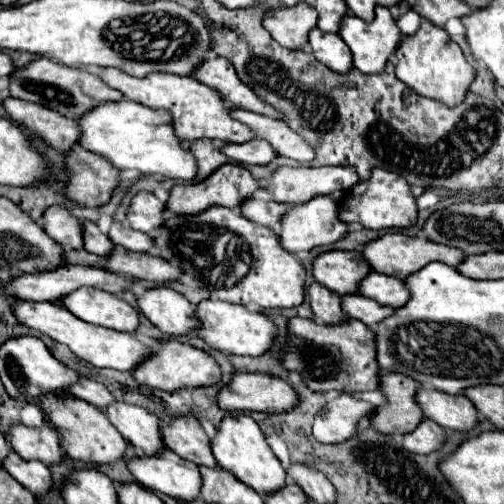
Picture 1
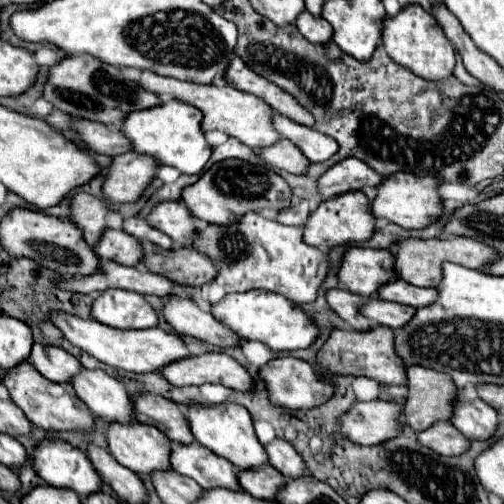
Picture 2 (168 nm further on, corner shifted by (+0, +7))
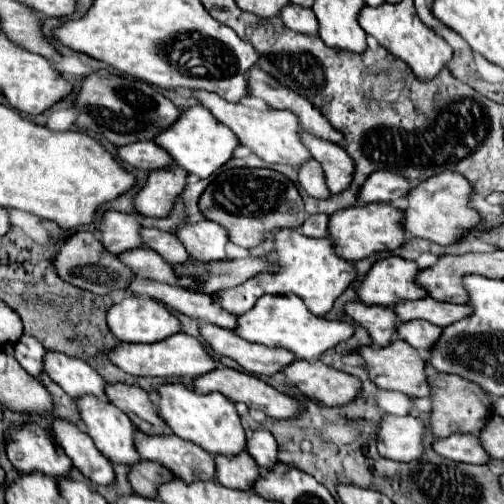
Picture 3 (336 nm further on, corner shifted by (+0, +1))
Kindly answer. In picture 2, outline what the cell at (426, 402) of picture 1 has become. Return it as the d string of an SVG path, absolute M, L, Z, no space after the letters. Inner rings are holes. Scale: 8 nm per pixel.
M461 393L457 397L457 403L453 407L451 423L467 437L477 441L487 441L495 435L495 429L499 425L497 411L493 411L485 401L475 399L467 401Z

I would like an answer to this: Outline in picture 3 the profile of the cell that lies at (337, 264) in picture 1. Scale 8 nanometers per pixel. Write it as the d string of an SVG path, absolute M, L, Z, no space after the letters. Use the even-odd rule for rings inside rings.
M385 257L373 263L357 287L357 297L365 305L395 305L399 299L421 299L427 293L415 285L415 261L403 257Z

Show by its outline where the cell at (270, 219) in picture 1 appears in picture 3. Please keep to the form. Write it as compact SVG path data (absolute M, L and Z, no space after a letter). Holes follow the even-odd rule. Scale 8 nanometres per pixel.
M309 215L301 225L301 231L307 237L327 237L327 219L329 215Z

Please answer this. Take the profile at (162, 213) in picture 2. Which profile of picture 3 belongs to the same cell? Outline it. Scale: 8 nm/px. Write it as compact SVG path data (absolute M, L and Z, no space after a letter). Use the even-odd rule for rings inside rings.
M187 221L175 231L177 239L185 245L187 253L199 261L225 261L227 233L213 221Z

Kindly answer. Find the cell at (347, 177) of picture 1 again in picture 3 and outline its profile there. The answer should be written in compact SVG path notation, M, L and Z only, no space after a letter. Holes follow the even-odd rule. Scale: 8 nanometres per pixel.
M375 171L359 189L357 199L363 203L389 203L393 199L405 197L409 187L411 183L407 179L401 179L401 175L393 175L391 171Z

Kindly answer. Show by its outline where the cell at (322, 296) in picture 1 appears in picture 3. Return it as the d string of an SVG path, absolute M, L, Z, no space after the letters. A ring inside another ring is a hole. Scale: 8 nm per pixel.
M361 301L345 303L343 309L355 323L359 323L361 327L365 327L369 331L373 345L385 347L395 339L397 317L395 317L393 309L385 309L385 307L377 307L377 305L365 305Z

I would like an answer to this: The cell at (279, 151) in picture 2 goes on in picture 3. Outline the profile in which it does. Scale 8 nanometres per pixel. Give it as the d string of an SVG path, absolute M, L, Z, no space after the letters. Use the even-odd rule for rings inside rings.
M309 159L305 161L299 169L297 169L297 179L299 179L299 185L311 195L311 197L317 197L317 199L325 199L329 197L329 189L325 185L325 179L321 175L321 165L315 161L315 159Z

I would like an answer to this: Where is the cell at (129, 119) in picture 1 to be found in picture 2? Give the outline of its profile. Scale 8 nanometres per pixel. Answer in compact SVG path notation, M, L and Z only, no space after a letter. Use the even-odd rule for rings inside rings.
M167 101L153 109L133 111L121 125L121 131L131 139L133 151L155 157L161 165L177 167L181 173L199 173L209 161L213 147L207 143L201 129L203 113L183 101Z

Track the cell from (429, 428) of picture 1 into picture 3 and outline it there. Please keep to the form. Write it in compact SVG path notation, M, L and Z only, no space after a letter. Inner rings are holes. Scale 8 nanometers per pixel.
M453 433L445 439L435 439L433 451L459 463L485 463L485 459L489 459L489 455L479 447L477 435L473 433Z

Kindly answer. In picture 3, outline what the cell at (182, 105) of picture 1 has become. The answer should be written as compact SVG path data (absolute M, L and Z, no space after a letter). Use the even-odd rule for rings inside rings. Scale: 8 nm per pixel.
M193 91L191 95L203 107L207 107L217 121L221 121L223 125L227 125L235 133L239 143L247 147L248 154L255 154L270 165L285 164L296 170L299 169L301 163L305 163L309 159L309 151L299 141L301 129L299 129L297 117L291 111L273 109L263 100L253 96L238 103L229 103L229 101L221 99L219 95L213 95L209 91Z

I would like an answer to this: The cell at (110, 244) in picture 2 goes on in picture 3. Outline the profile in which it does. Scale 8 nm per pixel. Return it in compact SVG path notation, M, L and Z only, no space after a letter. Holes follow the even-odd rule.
M135 247L129 251L123 251L119 255L121 263L125 263L135 277L145 277L145 279L155 279L161 283L169 285L181 285L181 287L193 287L197 279L187 279L187 277L177 277L173 273L173 267L161 259L161 255L153 253L149 247Z

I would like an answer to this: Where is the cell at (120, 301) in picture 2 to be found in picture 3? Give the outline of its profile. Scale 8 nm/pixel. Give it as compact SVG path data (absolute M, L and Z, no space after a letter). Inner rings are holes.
M137 295L125 297L107 311L107 327L125 343L155 343L181 331L165 305Z

